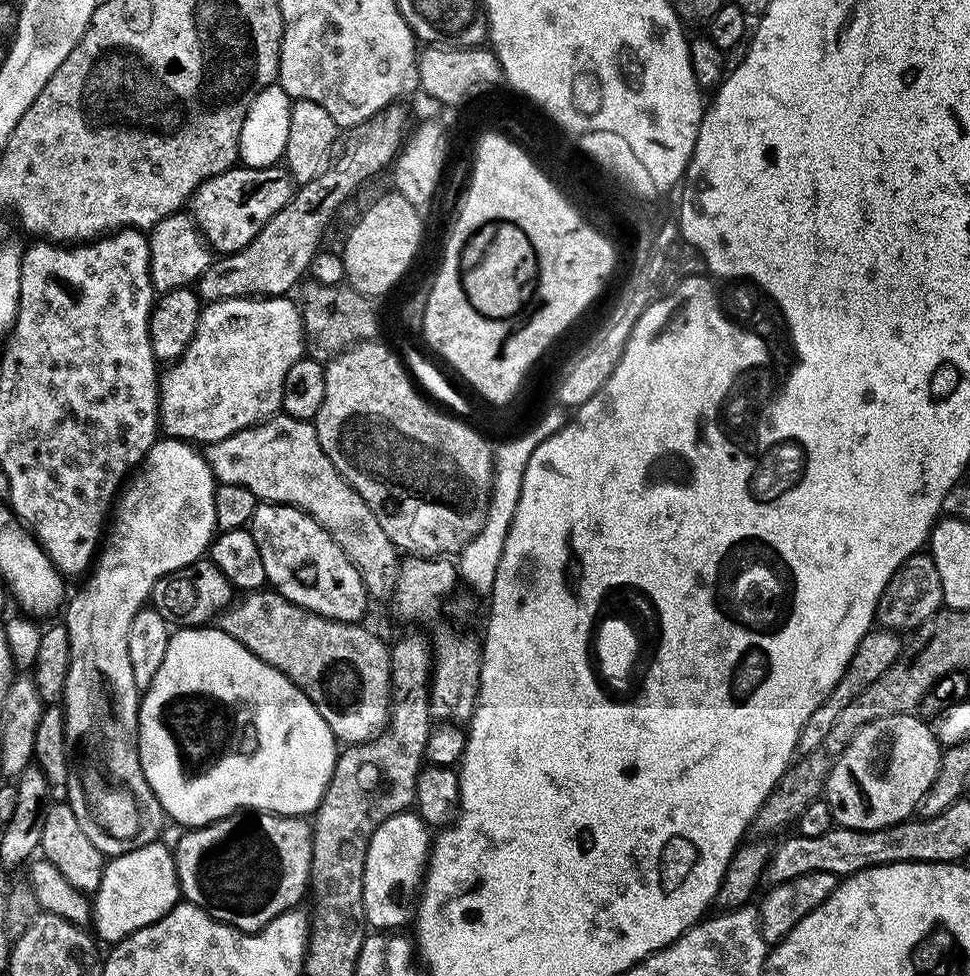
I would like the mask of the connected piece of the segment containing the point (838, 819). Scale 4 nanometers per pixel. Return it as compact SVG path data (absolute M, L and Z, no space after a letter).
M894 714L878 718L853 734L852 741L842 750L824 783L822 798L830 806L833 821L839 827L853 828L859 832L889 828L891 824L900 824L909 819L919 809L939 772L942 753L942 745L935 731L923 722L916 714Z

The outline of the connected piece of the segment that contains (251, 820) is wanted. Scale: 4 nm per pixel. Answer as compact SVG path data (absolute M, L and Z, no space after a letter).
M251 810L241 811L239 814L223 816L221 820L215 820L212 824L204 824L201 828L190 828L184 833L184 837L174 849L176 858L177 882L179 895L187 903L197 904L204 912L210 913L216 920L228 924L239 932L259 932L267 926L278 914L293 911L300 899L305 898L310 888L312 875L312 826L307 819L299 816L277 816L274 812L254 812Z

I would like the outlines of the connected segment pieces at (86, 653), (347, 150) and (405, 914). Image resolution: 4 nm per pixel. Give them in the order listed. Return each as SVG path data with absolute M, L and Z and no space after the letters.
M157 439L115 501L110 527L103 537L90 575L83 581L84 588L78 589L76 597L67 601L68 609L67 604L63 609L62 623L70 638L70 666L62 707L68 747L74 753L70 760L66 803L74 810L90 842L94 842L94 846L108 858L159 841L166 825L164 807L142 774L140 751L136 749L142 692L134 682L126 638L134 614L149 603L154 582L174 570L190 566L209 551L218 532L214 514L217 487L218 481L199 447L187 440Z
M397 102L386 106L378 114L366 118L366 122L358 122L353 128L345 128L339 133L330 150L330 158L324 173L314 182L306 182L295 189L292 201L254 237L242 250L232 253L230 256L220 256L213 259L212 265L200 275L198 281L198 295L201 301L209 302L220 299L234 299L236 297L269 297L285 296L292 291L291 288L306 276L311 266L311 260L315 258L321 249L320 239L328 228L328 223L336 216L336 208L340 208L371 176L376 176L380 171L387 169L397 157L397 153L409 133L408 112L403 103Z
M415 810L394 814L386 818L378 830L374 830L366 850L366 866L362 874L362 902L369 929L400 930L407 920L409 923L413 919L428 871L428 854L432 842L428 825Z

